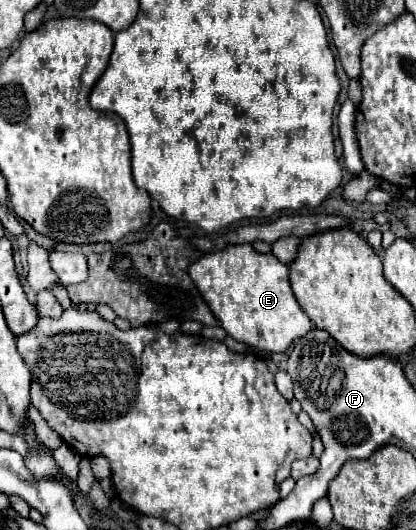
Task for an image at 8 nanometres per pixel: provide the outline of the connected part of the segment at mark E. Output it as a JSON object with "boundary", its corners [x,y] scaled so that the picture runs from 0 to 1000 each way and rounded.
{"boundary":[[[599,458],[493,477],[454,508],[531,617],[565,643],[642,666],[680,666],[709,640],[733,636],[752,621],[748,602],[700,549],[695,504],[666,492],[666,485],[618,477]]]}

